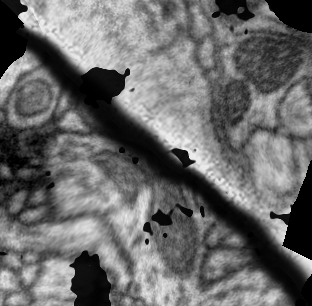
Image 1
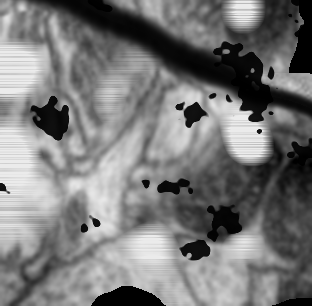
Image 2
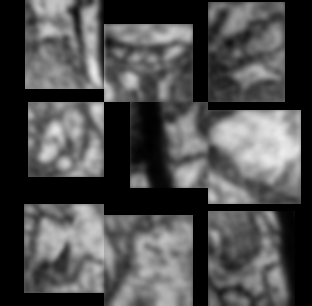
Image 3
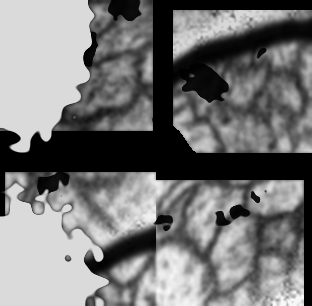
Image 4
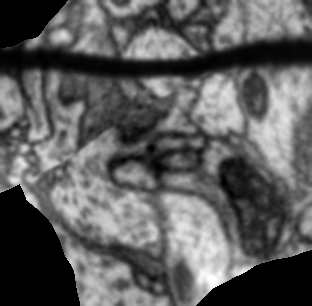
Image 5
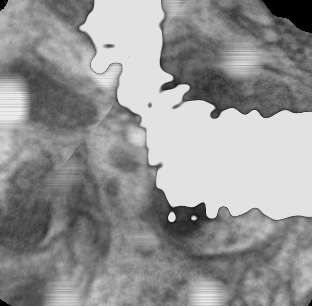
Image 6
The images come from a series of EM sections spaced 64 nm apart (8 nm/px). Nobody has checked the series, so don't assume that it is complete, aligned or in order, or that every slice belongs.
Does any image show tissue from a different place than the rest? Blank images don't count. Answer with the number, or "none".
4

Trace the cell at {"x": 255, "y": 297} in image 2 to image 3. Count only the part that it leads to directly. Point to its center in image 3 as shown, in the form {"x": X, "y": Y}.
{"x": 185, "y": 177}

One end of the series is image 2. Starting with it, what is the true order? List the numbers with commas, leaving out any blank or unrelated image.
2, 3, 6, 5, 1

